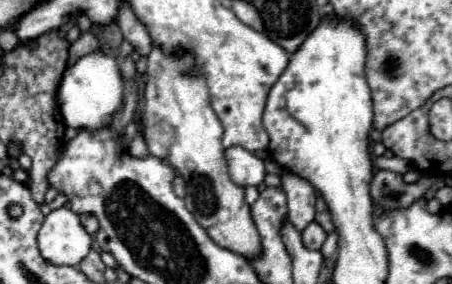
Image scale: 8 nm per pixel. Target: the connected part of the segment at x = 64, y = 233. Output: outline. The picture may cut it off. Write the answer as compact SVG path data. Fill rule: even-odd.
M67 206L53 210L39 230L41 256L53 264L77 266L89 254L91 242L79 214Z

